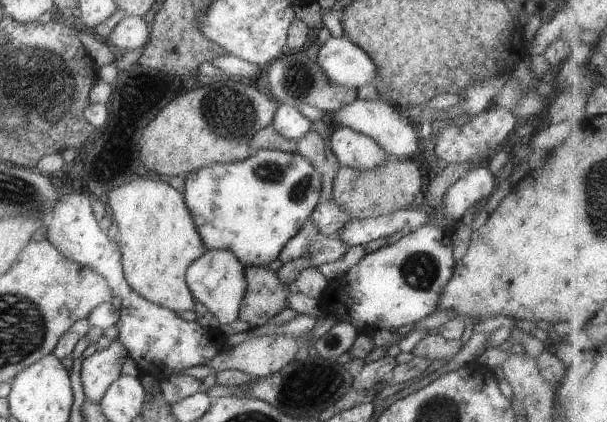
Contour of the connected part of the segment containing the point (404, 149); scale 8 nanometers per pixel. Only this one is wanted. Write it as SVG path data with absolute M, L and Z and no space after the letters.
M355 98L352 103L344 105L336 113L332 113L327 121L334 121L340 127L349 127L360 134L372 137L386 155L394 158L410 159L418 145L416 141L419 137L411 117L382 101Z

